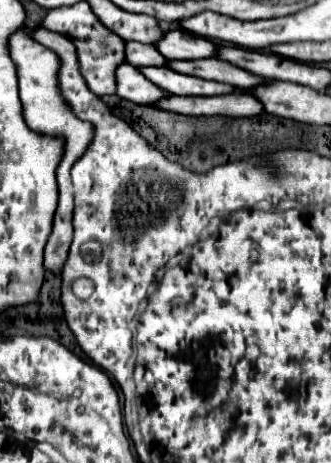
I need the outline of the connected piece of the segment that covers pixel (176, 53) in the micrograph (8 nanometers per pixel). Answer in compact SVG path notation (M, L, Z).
M169 30L163 40L157 44L159 52L167 56L169 60L201 60L201 58L217 58L215 52L219 52L219 46L213 44L207 38L193 36L189 32L183 34L183 30Z

